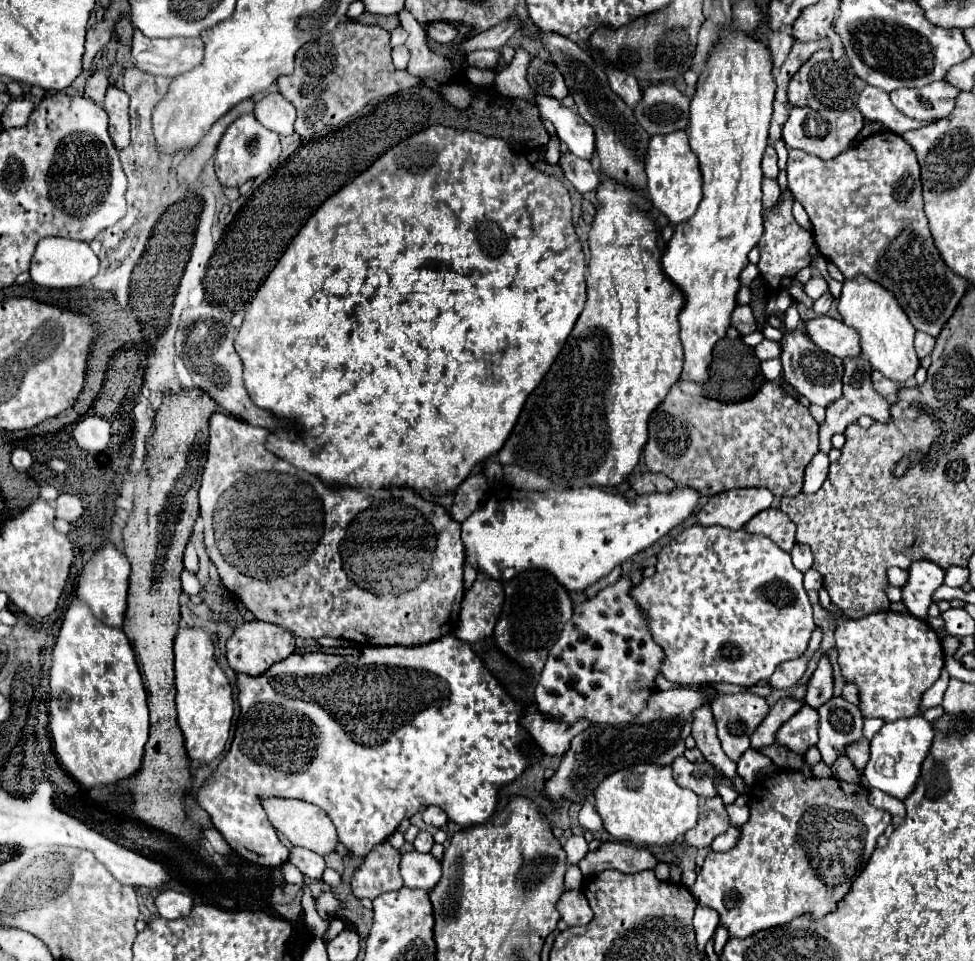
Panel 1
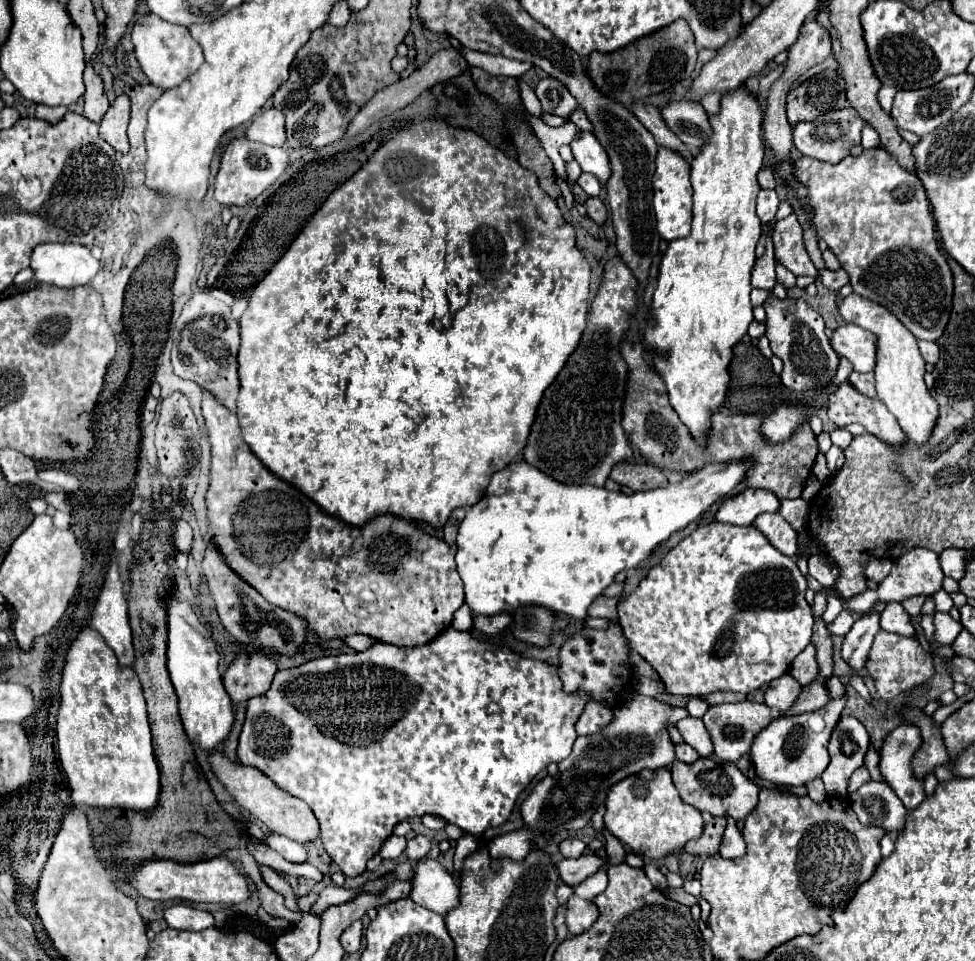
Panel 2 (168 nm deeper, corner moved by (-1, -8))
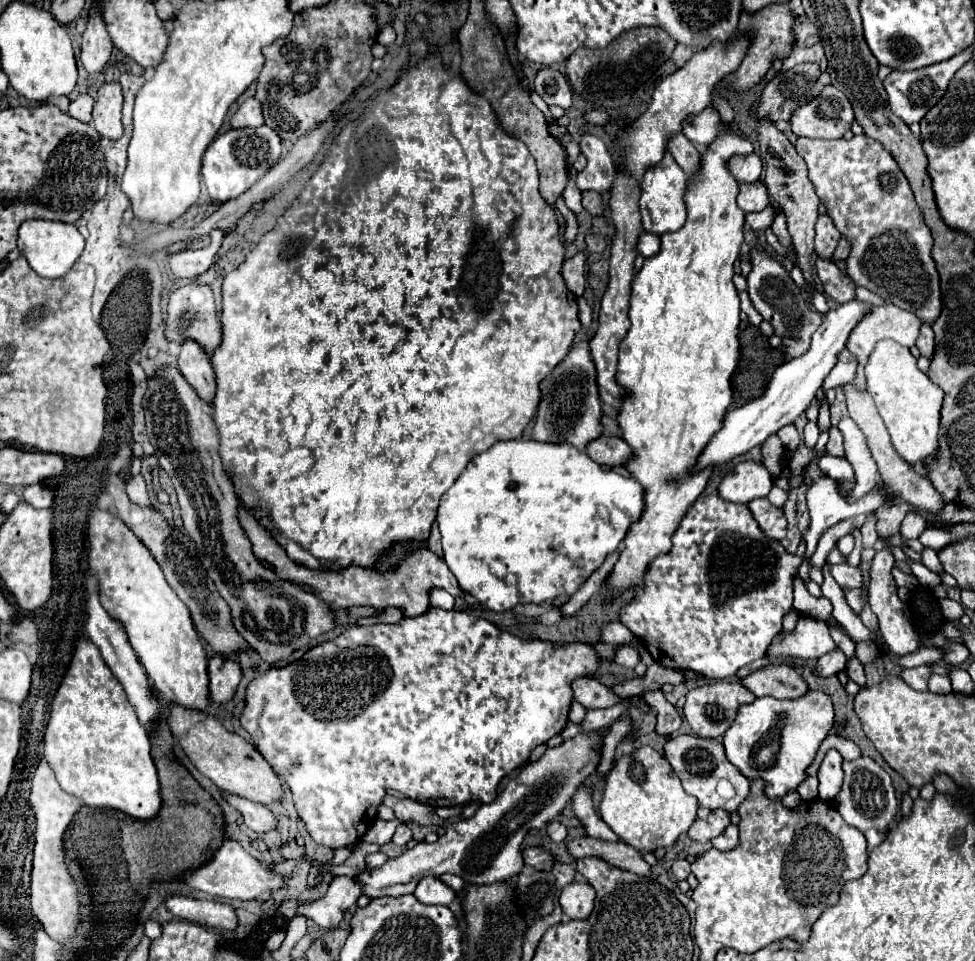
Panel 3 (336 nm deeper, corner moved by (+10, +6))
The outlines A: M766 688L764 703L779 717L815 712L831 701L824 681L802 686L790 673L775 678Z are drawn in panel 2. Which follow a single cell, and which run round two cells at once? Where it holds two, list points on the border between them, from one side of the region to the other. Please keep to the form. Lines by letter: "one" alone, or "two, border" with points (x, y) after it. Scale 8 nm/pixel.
A: two, border (803, 686), (792, 705), (778, 713)

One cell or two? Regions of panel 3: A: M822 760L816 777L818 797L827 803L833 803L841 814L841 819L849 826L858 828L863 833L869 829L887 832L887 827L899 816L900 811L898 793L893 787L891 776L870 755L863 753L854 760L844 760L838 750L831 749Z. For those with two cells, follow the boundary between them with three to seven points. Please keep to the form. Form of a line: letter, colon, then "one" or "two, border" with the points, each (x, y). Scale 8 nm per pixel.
A: two, border (844, 760), (841, 763), (843, 771), (842, 783), (833, 802)

